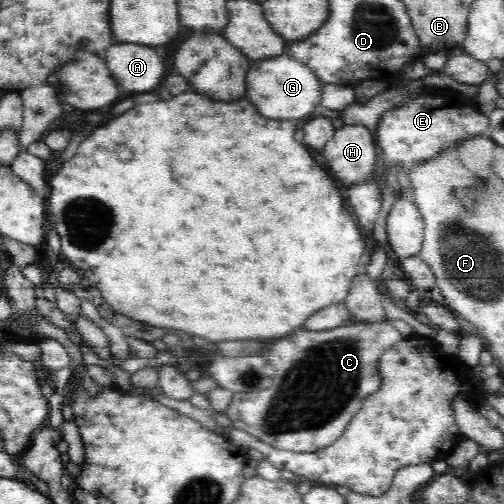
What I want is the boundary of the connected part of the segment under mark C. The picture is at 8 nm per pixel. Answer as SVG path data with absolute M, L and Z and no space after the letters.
M386 314L382 321L354 321L330 330L298 330L290 338L278 340L270 352L269 363L275 368L273 386L248 395L234 393L232 404L224 414L232 421L231 429L242 430L273 448L293 452L317 452L336 442L360 410L364 400L382 386L379 360L403 334L394 325L394 318Z

